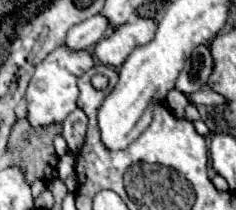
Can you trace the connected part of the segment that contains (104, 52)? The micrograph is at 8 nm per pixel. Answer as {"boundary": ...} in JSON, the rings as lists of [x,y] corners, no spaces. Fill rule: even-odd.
{"boundary":[[[138,18],[136,22],[126,22],[114,32],[110,32],[106,38],[102,38],[94,48],[94,54],[102,64],[120,68],[128,54],[136,46],[148,44],[154,34],[156,22],[152,18]]]}

